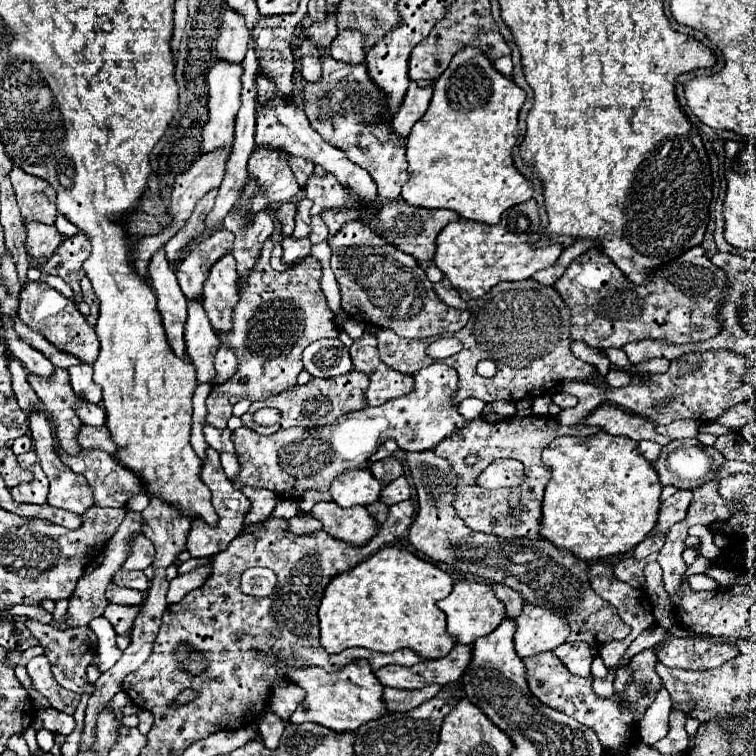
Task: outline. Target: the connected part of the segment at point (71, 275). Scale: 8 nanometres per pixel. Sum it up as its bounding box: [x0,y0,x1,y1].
[42,237,90,297]

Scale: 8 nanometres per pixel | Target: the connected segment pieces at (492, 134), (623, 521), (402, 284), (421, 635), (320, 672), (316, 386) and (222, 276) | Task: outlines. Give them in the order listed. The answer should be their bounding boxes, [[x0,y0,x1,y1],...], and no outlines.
[[402,47,532,223],[540,430,660,561],[328,221,470,339],[318,547,456,659],[286,659,386,733],[240,371,368,435],[204,253,238,331]]

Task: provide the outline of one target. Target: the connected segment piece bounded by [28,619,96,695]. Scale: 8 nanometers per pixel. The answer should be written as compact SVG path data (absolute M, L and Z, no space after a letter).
M28 619L28 629L38 639L38 643L44 647L44 655L50 659L54 679L64 689L80 695L94 691L94 687L88 685L88 681L86 681L86 667L90 665L92 655L96 653L96 635L90 631L90 627L62 631L62 629L56 629L54 625L46 625L36 619Z

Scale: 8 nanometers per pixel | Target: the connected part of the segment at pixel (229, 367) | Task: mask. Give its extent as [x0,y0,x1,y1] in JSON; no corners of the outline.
[212,343,237,383]

